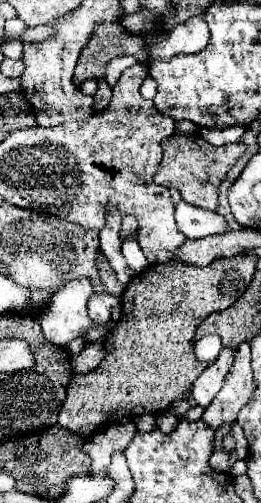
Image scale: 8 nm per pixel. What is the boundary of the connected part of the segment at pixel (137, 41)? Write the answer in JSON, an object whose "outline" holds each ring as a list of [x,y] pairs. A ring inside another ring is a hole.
{"outline":[[[118,21],[100,23],[94,29],[88,45],[82,49],[82,55],[78,57],[72,79],[74,85],[80,85],[84,79],[104,77],[108,61],[120,55],[134,55],[140,63],[144,63],[148,59],[144,39],[140,35],[128,35]]]}

